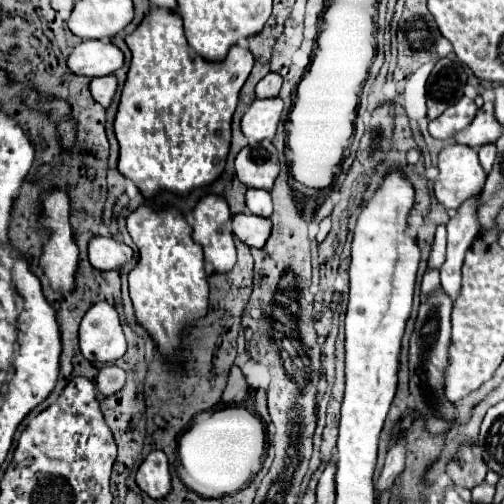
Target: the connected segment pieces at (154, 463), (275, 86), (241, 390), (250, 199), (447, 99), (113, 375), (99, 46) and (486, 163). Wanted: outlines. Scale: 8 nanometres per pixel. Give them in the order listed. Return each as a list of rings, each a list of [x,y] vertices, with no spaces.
[[[156,450],[146,456],[146,460],[140,464],[136,472],[136,484],[150,498],[164,498],[170,492],[172,476],[170,476],[170,464],[164,452]]]
[[[270,72],[258,82],[256,98],[274,98],[274,96],[278,96],[280,88],[282,88],[282,76]]]
[[[232,366],[230,378],[228,378],[228,386],[226,386],[226,390],[224,390],[222,400],[224,400],[226,404],[232,404],[232,402],[238,404],[238,402],[242,402],[242,400],[246,398],[246,394],[248,394],[246,378],[244,378],[244,374],[242,374],[242,370],[240,370],[238,366]]]
[[[250,188],[246,192],[246,206],[256,216],[266,216],[266,218],[272,216],[272,200],[270,200],[270,194],[264,190]]]
[[[440,58],[428,80],[428,118],[440,116],[450,104],[462,98],[466,70],[452,58]]]
[[[106,364],[102,366],[102,370],[96,376],[96,388],[104,394],[104,396],[112,396],[114,392],[118,392],[124,386],[126,380],[126,372],[114,364]]]
[[[86,40],[78,44],[70,58],[68,68],[80,76],[108,76],[124,66],[122,50],[110,40]]]
[[[484,144],[482,148],[478,148],[478,156],[480,156],[480,162],[482,162],[484,170],[490,172],[492,162],[496,158],[496,144]]]

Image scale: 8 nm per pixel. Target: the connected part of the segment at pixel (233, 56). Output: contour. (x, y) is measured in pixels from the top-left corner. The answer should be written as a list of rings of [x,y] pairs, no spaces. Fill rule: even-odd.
[[[158,8],[150,10],[142,24],[126,38],[126,44],[132,52],[132,64],[114,124],[116,138],[120,142],[120,174],[130,178],[148,200],[156,198],[164,190],[178,196],[188,196],[198,188],[210,186],[220,178],[226,166],[232,138],[230,122],[238,104],[238,92],[252,72],[252,54],[240,46],[232,46],[226,60],[206,62],[188,46],[178,12]]]

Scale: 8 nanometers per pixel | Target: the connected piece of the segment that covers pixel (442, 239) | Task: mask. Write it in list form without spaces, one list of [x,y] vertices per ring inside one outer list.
[[[438,226],[436,230],[436,240],[432,244],[432,252],[428,258],[428,268],[442,268],[446,258],[446,226]]]

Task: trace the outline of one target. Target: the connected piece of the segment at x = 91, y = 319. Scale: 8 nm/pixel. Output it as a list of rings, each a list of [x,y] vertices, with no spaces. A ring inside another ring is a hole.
[[[108,302],[94,304],[80,324],[80,350],[90,362],[114,362],[126,352],[118,312]]]

